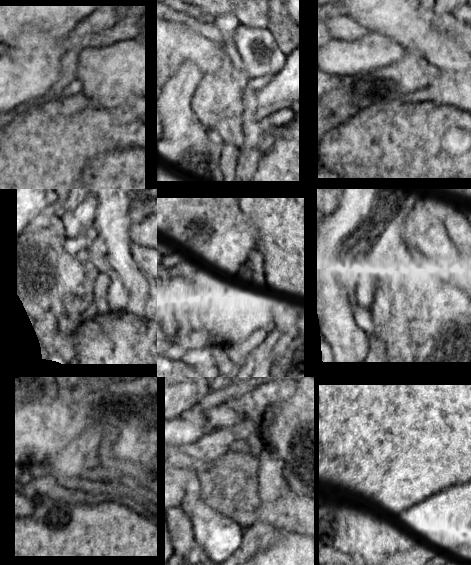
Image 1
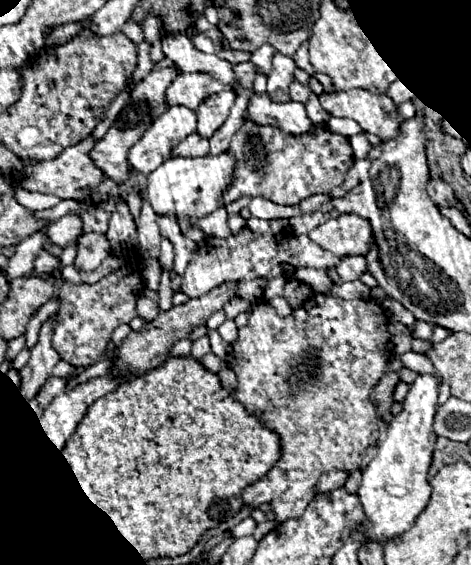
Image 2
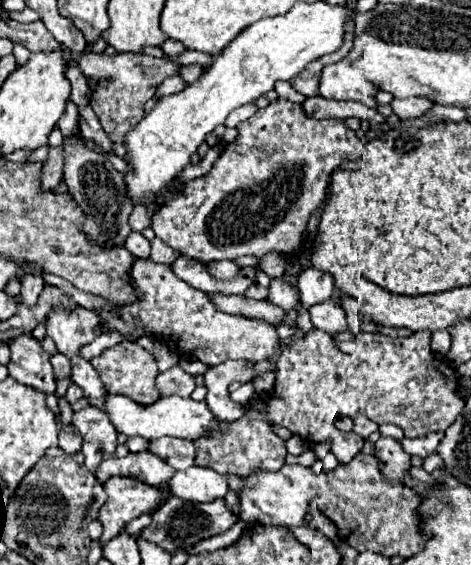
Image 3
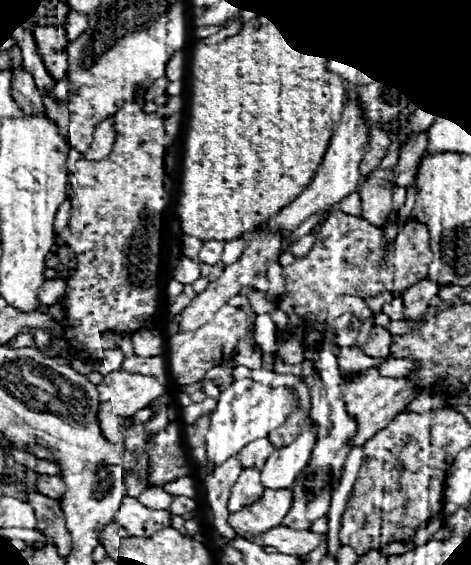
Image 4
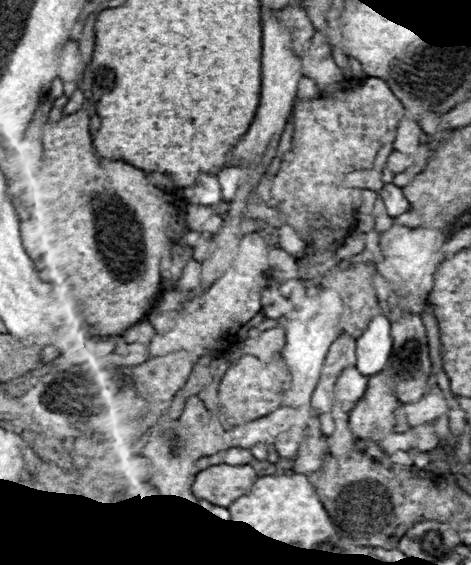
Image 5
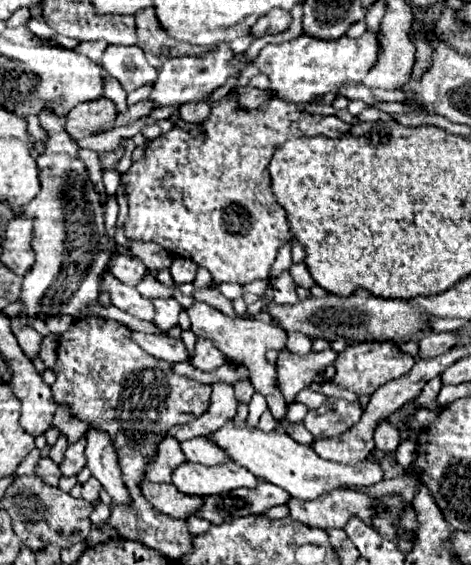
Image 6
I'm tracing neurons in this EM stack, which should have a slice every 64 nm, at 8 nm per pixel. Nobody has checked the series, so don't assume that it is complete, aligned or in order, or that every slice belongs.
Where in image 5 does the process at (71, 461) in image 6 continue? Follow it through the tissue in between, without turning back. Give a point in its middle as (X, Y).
(307, 459)

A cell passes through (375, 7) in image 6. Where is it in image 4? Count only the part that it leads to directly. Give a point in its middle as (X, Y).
(87, 0)

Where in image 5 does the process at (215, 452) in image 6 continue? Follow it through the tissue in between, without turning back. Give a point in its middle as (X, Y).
(342, 353)

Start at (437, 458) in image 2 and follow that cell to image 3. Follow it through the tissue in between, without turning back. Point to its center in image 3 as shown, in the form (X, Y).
(192, 73)

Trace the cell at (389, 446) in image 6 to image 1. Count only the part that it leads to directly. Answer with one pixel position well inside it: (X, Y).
(222, 417)

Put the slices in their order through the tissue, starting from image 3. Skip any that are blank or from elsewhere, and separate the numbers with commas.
3, 5, 4, 2, 1, 6

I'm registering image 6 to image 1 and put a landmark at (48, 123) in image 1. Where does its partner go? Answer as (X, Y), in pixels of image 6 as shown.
(237, 112)

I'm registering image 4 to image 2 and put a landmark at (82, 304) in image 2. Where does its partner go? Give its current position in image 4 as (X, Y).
(347, 274)

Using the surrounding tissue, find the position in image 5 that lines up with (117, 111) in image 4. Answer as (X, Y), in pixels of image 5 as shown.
(33, 126)

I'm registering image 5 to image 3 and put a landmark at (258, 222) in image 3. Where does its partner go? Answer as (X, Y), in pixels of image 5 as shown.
(130, 232)

